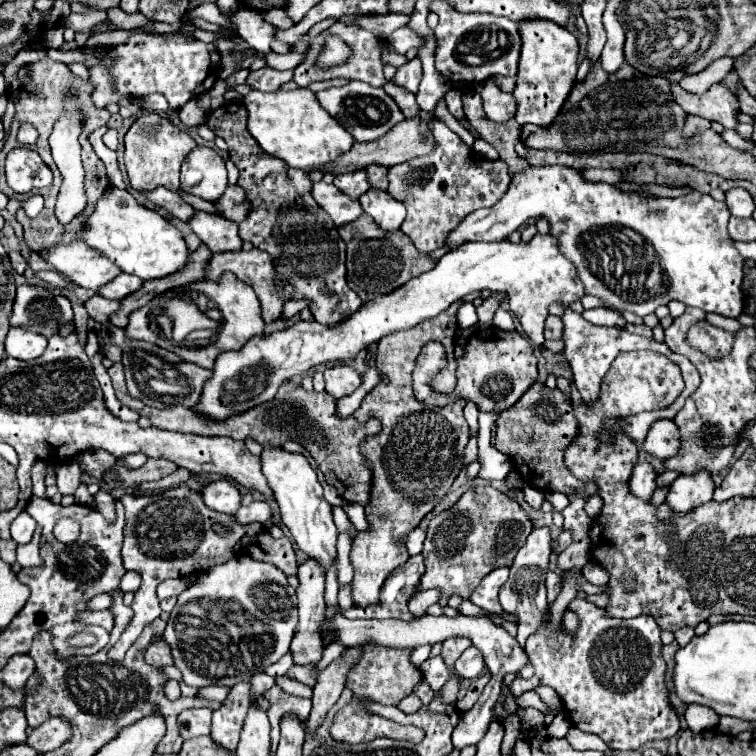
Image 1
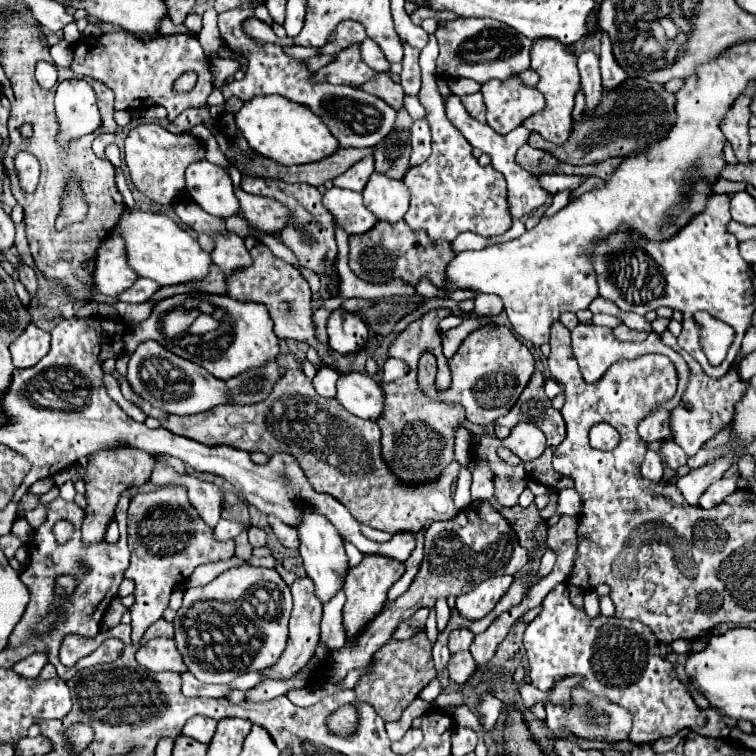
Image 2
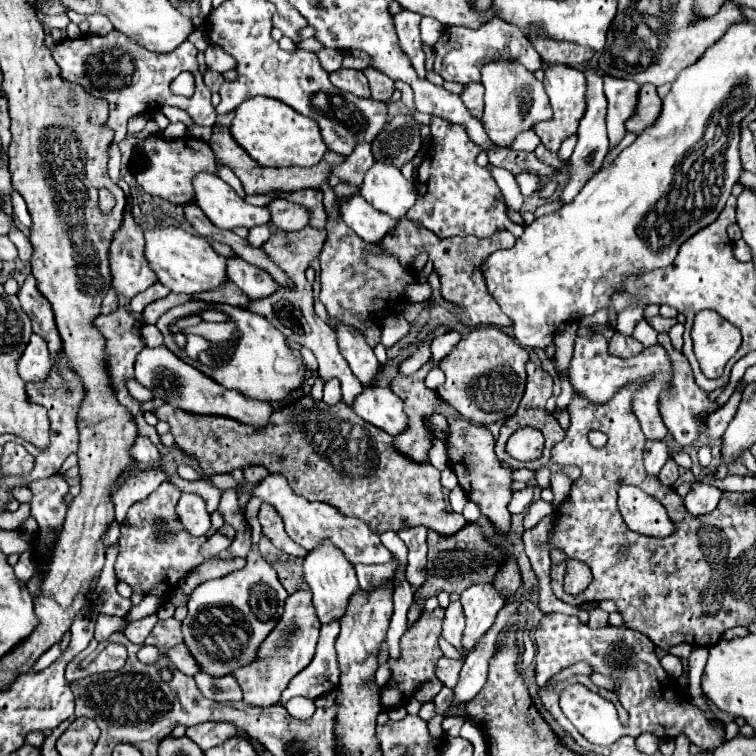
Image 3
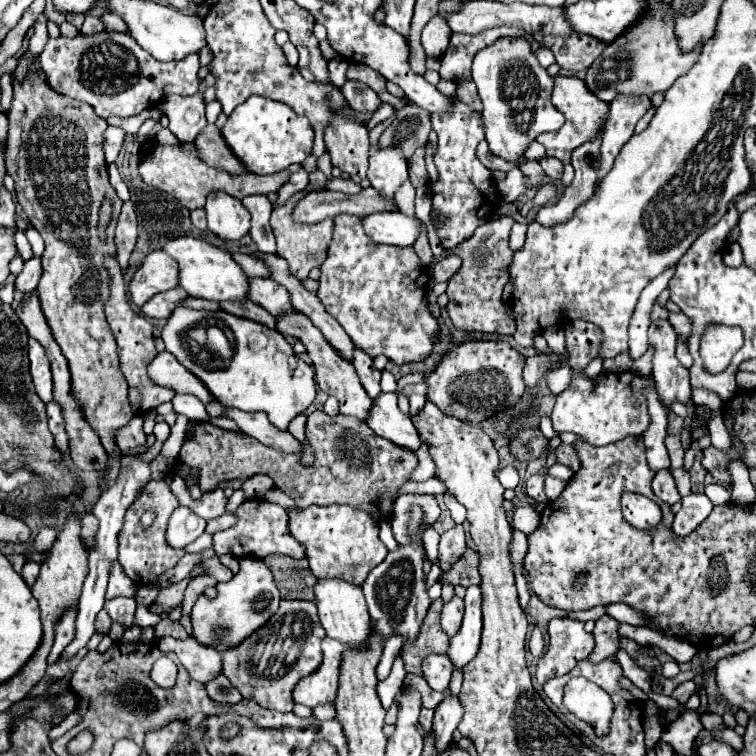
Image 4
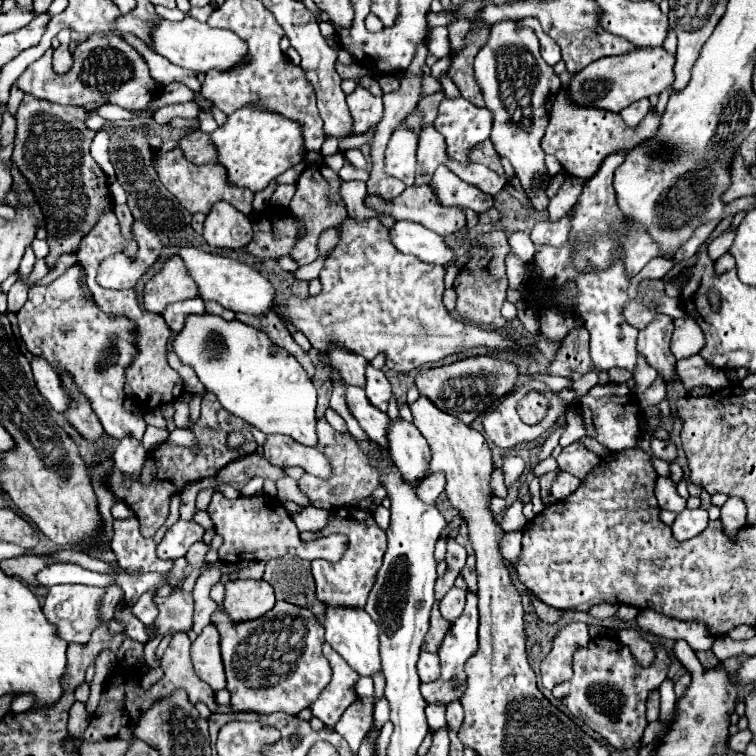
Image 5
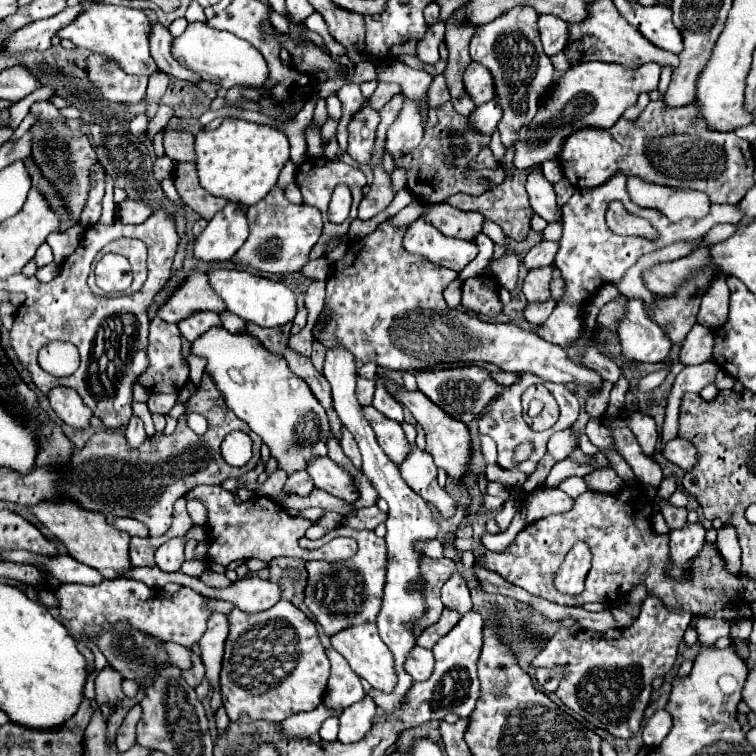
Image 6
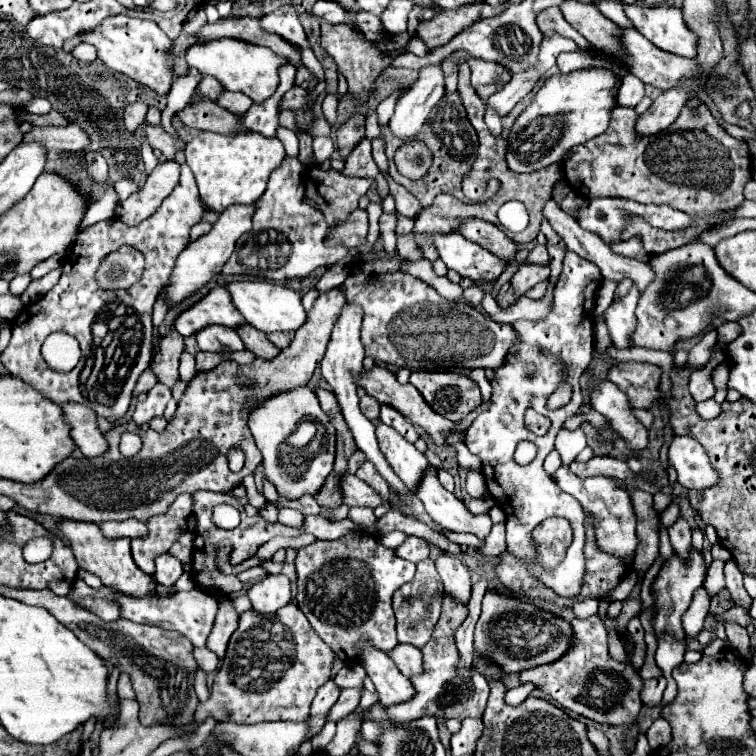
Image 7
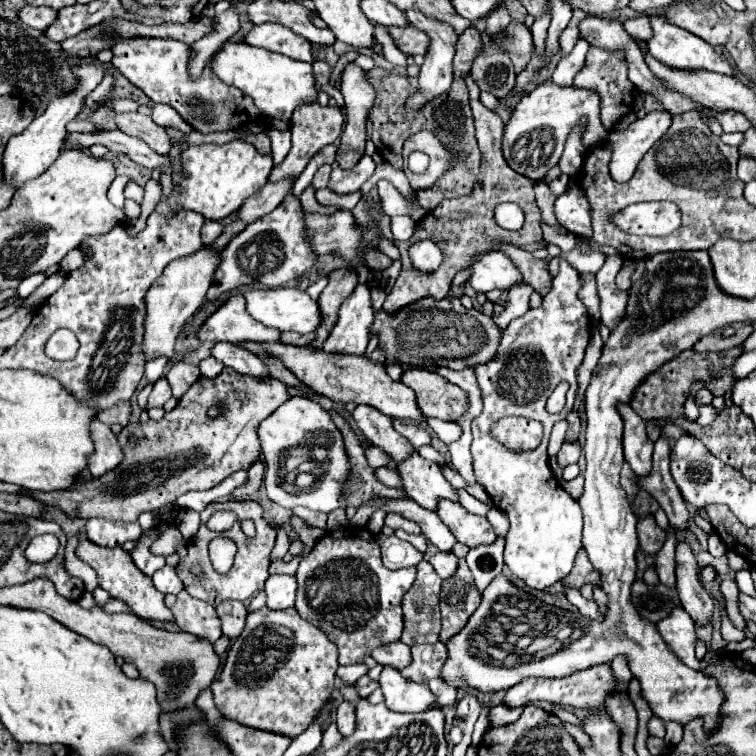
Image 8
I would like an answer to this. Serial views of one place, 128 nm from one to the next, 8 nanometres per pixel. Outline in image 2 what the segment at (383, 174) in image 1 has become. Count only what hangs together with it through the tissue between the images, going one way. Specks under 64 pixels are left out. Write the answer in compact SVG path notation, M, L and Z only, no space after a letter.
M394 128L388 138L380 140L376 144L374 160L376 160L376 172L384 172L390 178L402 178L404 172L410 168L410 130L404 128Z

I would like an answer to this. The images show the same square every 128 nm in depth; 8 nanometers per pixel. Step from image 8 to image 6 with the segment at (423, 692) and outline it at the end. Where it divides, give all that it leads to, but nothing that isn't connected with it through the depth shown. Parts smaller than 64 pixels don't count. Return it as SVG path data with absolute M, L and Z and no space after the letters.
M362 624L362 626L346 628L346 630L338 632L330 642L332 642L334 650L338 650L348 660L350 668L360 678L364 678L372 688L382 690L382 692L392 692L392 688L396 686L394 660L392 660L392 652L388 652L388 646L378 636L376 624Z

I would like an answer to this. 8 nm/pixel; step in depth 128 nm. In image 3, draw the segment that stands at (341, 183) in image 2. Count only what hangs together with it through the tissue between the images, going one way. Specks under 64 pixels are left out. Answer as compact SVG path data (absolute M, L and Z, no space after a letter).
M360 142L356 144L354 152L346 156L344 164L338 164L336 168L332 168L332 174L342 178L348 184L356 184L360 186L364 180L364 174L368 172L368 168L374 164L374 156L370 150L368 142Z

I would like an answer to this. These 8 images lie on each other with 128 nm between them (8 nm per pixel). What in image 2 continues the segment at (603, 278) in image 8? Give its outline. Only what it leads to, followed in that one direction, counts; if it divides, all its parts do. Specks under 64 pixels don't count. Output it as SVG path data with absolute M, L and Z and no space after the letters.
M666 330L660 334L662 342L668 344L670 348L674 348L688 364L690 368L690 380L688 380L688 386L686 386L686 392L680 400L680 404L676 408L672 408L670 412L670 428L672 428L672 436L676 440L676 444L688 454L688 456L694 456L706 440L710 440L714 434L718 434L724 426L730 426L732 424L732 414L734 414L734 404L744 396L744 392L748 390L748 384L742 382L736 374L736 368L730 370L726 376L722 376L720 380L714 380L710 376L706 376L700 368L700 364L688 354L684 352L676 338Z

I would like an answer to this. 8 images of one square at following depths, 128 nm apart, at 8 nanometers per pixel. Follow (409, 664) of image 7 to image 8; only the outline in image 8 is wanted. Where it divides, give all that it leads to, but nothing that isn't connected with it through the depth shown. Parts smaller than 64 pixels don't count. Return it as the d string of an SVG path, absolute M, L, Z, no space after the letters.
M392 642L392 644L384 644L380 648L376 648L376 652L372 652L372 658L382 664L382 666L392 666L396 670L402 670L410 664L412 656L410 656L410 648L404 642Z

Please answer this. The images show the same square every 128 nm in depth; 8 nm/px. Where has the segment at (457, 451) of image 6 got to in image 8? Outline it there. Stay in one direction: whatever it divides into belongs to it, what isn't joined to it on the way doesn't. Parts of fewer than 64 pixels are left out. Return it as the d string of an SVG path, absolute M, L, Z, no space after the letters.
M244 342L240 346L248 348L248 352L256 354L258 358L278 358L284 364L284 368L294 372L308 388L330 398L332 402L366 404L390 418L404 416L408 420L420 420L420 422L426 420L416 404L414 392L410 388L406 388L402 382L394 382L386 374L384 366L380 362L374 362L366 356L328 356L328 352L324 352L322 348L290 346L290 344L282 344L282 342L264 342L264 344Z

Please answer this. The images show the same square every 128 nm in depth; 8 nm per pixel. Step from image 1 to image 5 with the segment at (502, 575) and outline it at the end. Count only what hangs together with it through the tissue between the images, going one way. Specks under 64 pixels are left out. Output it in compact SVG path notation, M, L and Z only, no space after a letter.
M468 594L468 600L466 600L466 608L464 608L464 614L452 624L448 636L444 638L442 646L440 646L440 678L436 682L430 682L430 684L422 684L422 698L432 704L432 702L438 702L438 704L444 704L448 706L450 702L454 700L460 700L464 696L464 684L466 684L466 672L464 672L464 662L476 652L478 648L478 598L476 594Z

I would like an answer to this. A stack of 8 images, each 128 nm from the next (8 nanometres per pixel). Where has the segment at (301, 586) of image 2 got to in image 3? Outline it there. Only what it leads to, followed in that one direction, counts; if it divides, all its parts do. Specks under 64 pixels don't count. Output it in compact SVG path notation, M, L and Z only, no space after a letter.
M298 590L288 596L288 600L284 602L284 614L280 616L276 628L268 634L264 644L260 644L256 660L234 672L234 678L244 692L244 702L254 706L274 706L288 682L312 662L318 632L320 620L316 620L316 610L312 608L312 594L308 590Z

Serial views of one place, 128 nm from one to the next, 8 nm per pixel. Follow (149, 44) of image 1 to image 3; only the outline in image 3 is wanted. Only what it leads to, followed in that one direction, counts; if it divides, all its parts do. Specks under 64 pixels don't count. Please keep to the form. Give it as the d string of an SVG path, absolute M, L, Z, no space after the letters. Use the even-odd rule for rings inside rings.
M112 30L106 36L96 36L96 34L84 34L76 40L64 40L52 48L52 58L60 66L60 76L68 82L80 84L88 94L94 98L104 98L108 100L109 118L106 126L114 130L114 142L122 142L128 134L126 122L134 114L144 114L144 112L154 112L154 108L160 106L176 106L182 108L190 114L190 118L200 124L200 126L214 126L216 124L216 110L210 104L210 90L206 88L202 74L198 72L198 60L196 60L198 50L194 44L184 42L180 48L176 48L170 54L152 54L140 48L132 38L124 36L118 30ZM132 56L134 62L134 72L126 74L126 66L120 62L122 58ZM180 72L190 72L196 76L196 90L192 98L176 96L170 92L170 84Z

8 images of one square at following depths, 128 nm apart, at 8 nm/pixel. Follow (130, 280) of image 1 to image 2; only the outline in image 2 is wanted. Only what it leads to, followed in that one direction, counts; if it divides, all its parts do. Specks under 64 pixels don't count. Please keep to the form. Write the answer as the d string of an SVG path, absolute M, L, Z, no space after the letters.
M138 278L132 288L128 288L126 292L122 292L118 296L118 300L122 300L122 302L148 302L156 290L160 290L160 284L156 284L148 278Z

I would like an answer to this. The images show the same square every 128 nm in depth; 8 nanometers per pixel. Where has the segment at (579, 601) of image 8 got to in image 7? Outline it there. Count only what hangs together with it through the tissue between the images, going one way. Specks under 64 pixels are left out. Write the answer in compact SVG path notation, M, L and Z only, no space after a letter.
M598 616L590 618L574 618L574 644L558 662L536 666L530 670L520 672L520 684L534 684L544 694L554 698L564 710L576 712L584 718L602 724L620 724L628 726L636 720L642 702L640 702L640 688L642 678L634 670L634 666L616 662L608 654L608 632Z

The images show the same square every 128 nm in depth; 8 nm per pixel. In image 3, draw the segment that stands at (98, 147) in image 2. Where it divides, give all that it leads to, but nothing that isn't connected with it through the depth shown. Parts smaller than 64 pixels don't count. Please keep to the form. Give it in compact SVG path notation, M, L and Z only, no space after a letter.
M116 144L110 146L110 162L108 162L108 174L114 182L118 182L120 176L120 148Z

